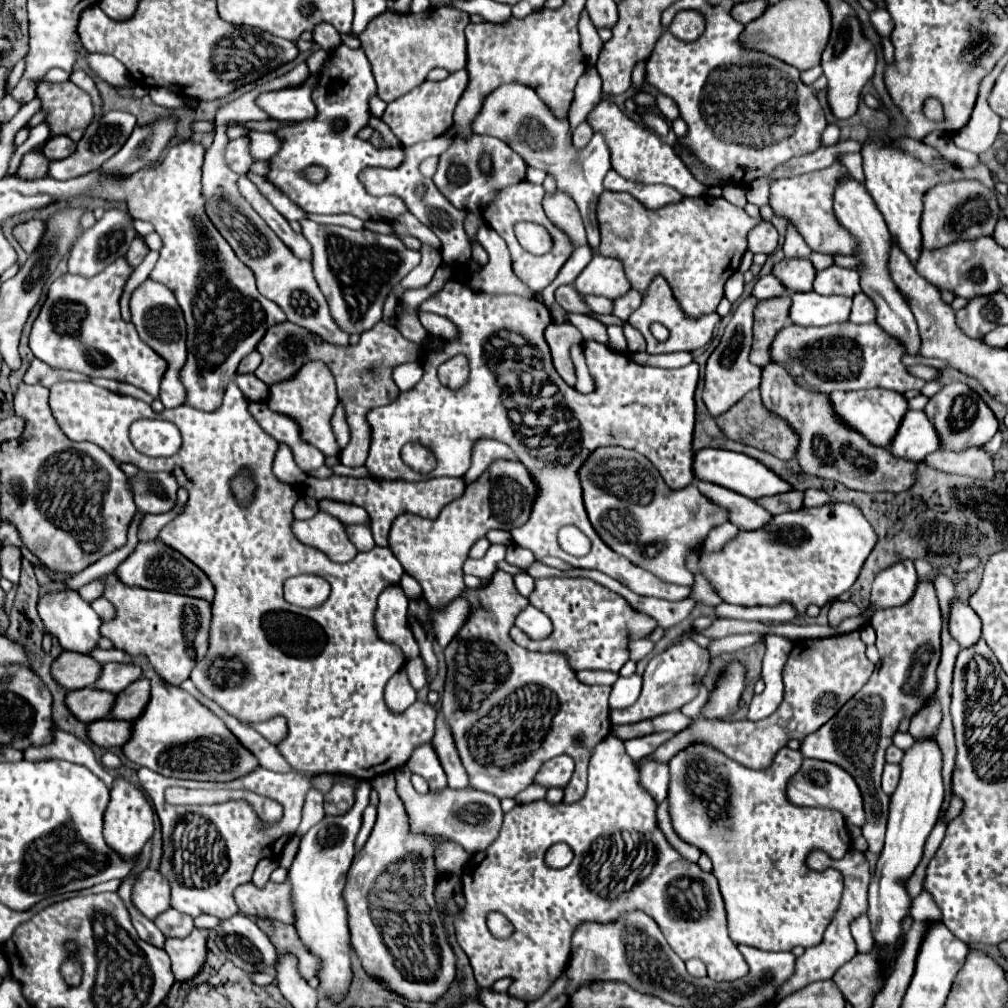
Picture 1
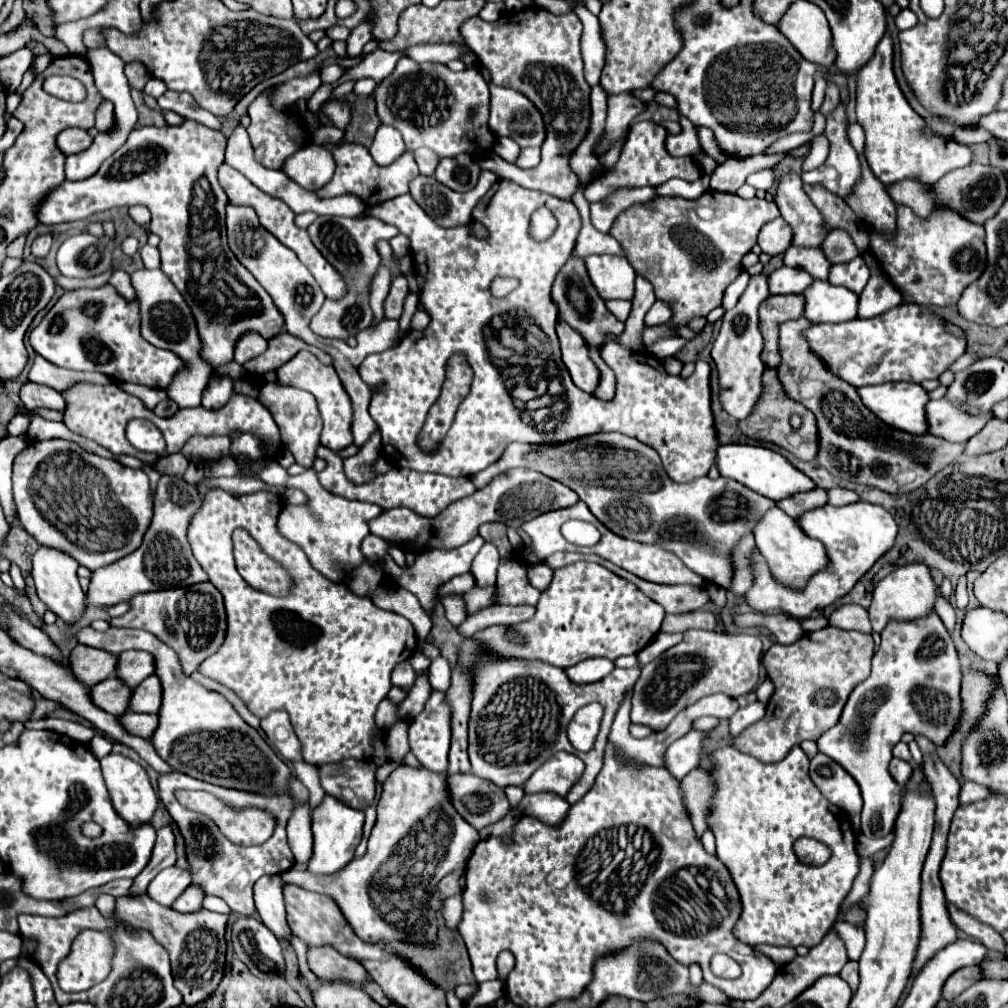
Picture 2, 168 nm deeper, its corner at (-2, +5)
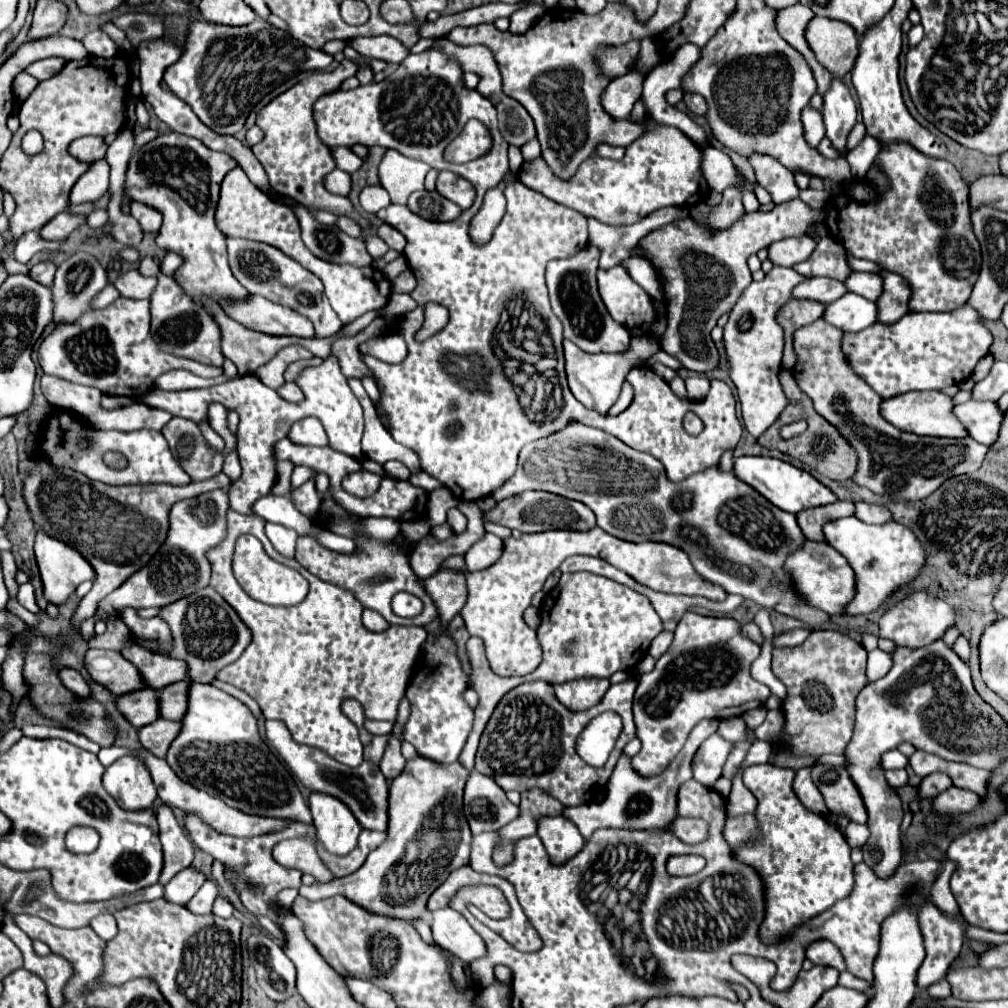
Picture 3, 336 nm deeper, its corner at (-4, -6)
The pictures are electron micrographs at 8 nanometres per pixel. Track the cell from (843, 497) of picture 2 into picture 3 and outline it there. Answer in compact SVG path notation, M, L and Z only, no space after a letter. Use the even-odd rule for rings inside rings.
M859 501L859 503L855 503L855 507L857 507L855 517L865 521L865 523L879 523L879 525L883 525L887 521L893 521L891 511L885 505L871 505L871 503Z

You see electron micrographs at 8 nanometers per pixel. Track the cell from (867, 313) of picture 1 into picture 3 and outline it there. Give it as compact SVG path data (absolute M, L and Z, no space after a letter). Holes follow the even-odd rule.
M881 271L879 275L885 281L883 295L877 301L879 321L881 323L895 323L895 321L899 321L909 311L907 309L907 301L911 297L911 287L897 273Z

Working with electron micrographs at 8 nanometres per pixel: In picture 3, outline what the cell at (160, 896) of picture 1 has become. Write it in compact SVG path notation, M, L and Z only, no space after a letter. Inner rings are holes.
M187 867L183 871L179 871L167 885L165 885L165 899L171 903L179 903L179 905L187 905L189 899L199 891L199 887L205 883L205 875L195 869L195 867Z

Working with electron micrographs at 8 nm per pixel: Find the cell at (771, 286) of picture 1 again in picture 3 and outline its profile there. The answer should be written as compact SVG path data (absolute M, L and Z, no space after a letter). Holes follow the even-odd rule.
M811 277L795 287L793 297L795 299L815 299L815 301L823 301L827 305L827 303L843 297L843 293L847 293L847 287L841 281L827 279L827 277Z

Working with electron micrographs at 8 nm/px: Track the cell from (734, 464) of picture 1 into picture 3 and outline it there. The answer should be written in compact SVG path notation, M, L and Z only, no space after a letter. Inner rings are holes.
M739 457L735 459L735 475L745 481L747 485L751 485L753 489L759 489L759 493L769 499L773 505L777 505L779 509L787 511L787 513L799 513L807 507L821 507L827 505L823 501L835 503L837 495L825 487L823 483L819 483L813 475L809 475L803 469L797 469L795 465L781 461L781 459L773 459L773 457Z

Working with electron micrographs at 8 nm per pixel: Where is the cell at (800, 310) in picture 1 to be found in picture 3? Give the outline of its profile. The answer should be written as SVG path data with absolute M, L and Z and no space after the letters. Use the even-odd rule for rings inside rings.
M847 293L827 305L823 319L841 331L863 331L877 321L877 305L857 293Z

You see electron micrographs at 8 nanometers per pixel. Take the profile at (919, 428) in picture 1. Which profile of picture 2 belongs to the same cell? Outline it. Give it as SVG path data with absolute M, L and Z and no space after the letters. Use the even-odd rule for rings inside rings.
M945 398L927 402L925 414L929 422L927 432L937 434L939 438L949 438L949 442L967 442L989 420L987 414L971 416L971 414L961 412L957 406L953 406Z

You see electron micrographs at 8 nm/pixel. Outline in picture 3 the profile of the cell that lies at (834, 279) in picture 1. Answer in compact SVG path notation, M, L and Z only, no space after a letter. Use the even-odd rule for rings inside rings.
M851 273L845 285L849 291L863 295L865 299L871 301L877 301L879 293L883 291L883 279L879 279L875 273Z

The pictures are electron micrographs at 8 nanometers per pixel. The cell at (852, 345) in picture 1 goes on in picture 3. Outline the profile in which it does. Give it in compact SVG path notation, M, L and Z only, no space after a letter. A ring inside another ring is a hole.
M961 305L949 313L907 313L893 325L875 323L859 333L845 333L843 353L857 375L861 375L883 399L909 391L945 389L971 377L977 361L989 353L993 335L971 309Z

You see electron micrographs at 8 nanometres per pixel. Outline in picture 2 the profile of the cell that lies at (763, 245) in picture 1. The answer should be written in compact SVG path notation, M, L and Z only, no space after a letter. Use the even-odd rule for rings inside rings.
M775 218L761 228L757 244L769 256L777 256L791 246L791 226L783 218Z

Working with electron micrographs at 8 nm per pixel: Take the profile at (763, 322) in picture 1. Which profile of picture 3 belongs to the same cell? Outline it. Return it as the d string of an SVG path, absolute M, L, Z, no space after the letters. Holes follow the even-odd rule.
M791 299L787 305L783 305L783 309L777 313L777 321L785 331L785 353L783 353L783 369L793 369L795 367L795 351L793 351L793 333L803 327L809 325L813 321L817 321L823 315L825 305L819 301L811 301L811 299Z

